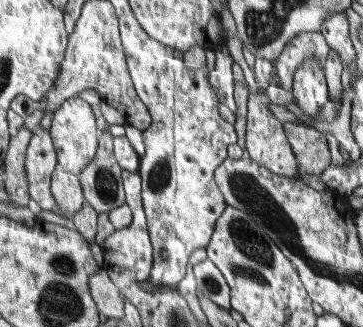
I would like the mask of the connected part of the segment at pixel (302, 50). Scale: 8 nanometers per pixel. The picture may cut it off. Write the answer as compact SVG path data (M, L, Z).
M321 31L299 32L283 47L282 54L277 58L279 86L291 93L295 71L299 70L303 59L315 57L325 68L325 57L328 54L330 54L330 48Z

